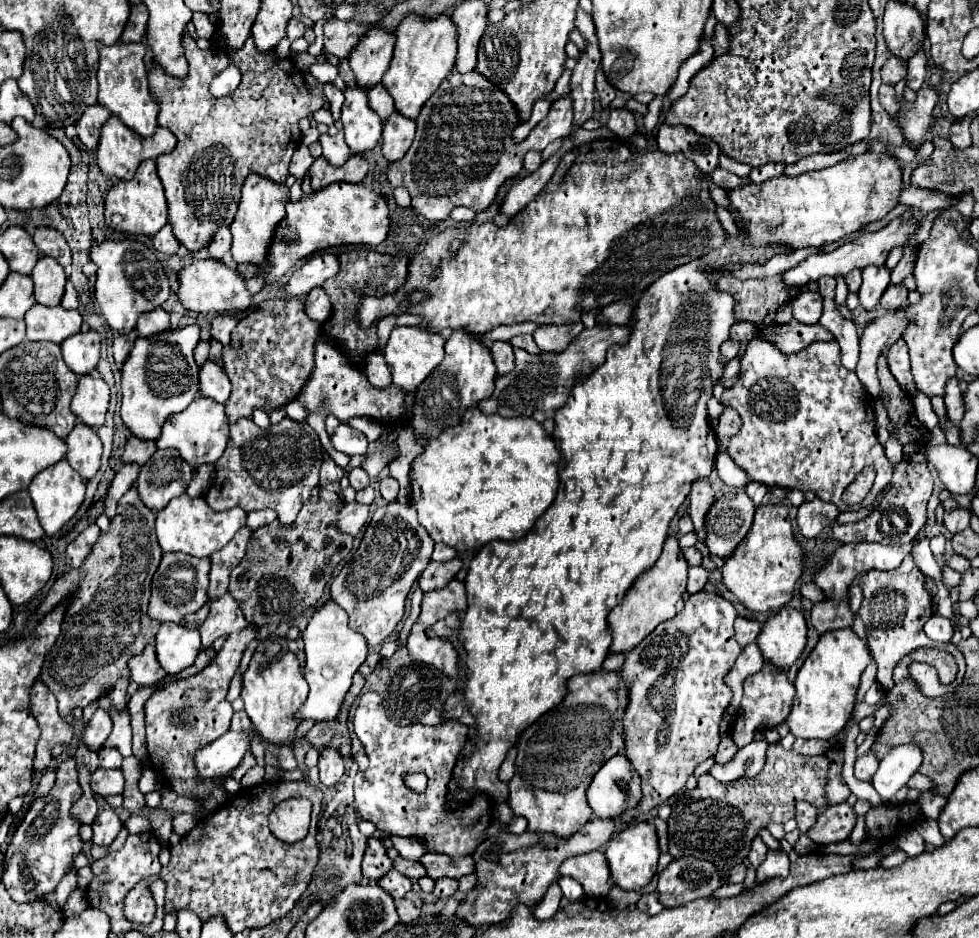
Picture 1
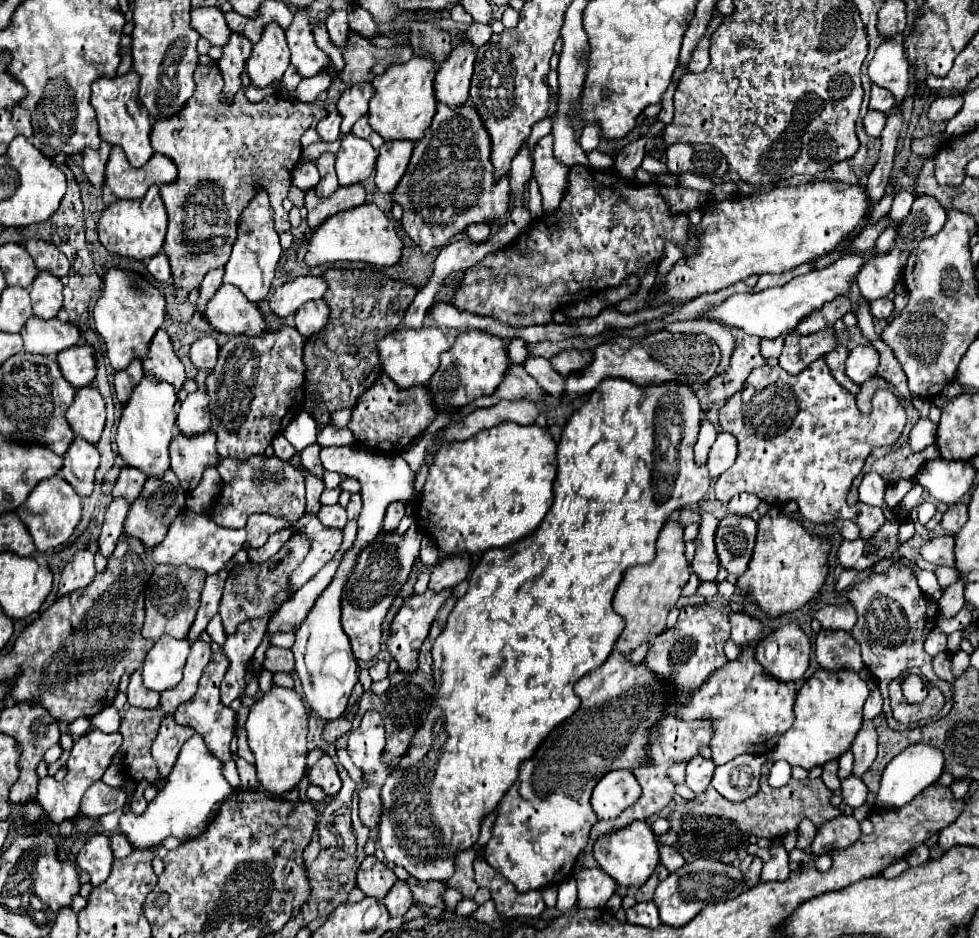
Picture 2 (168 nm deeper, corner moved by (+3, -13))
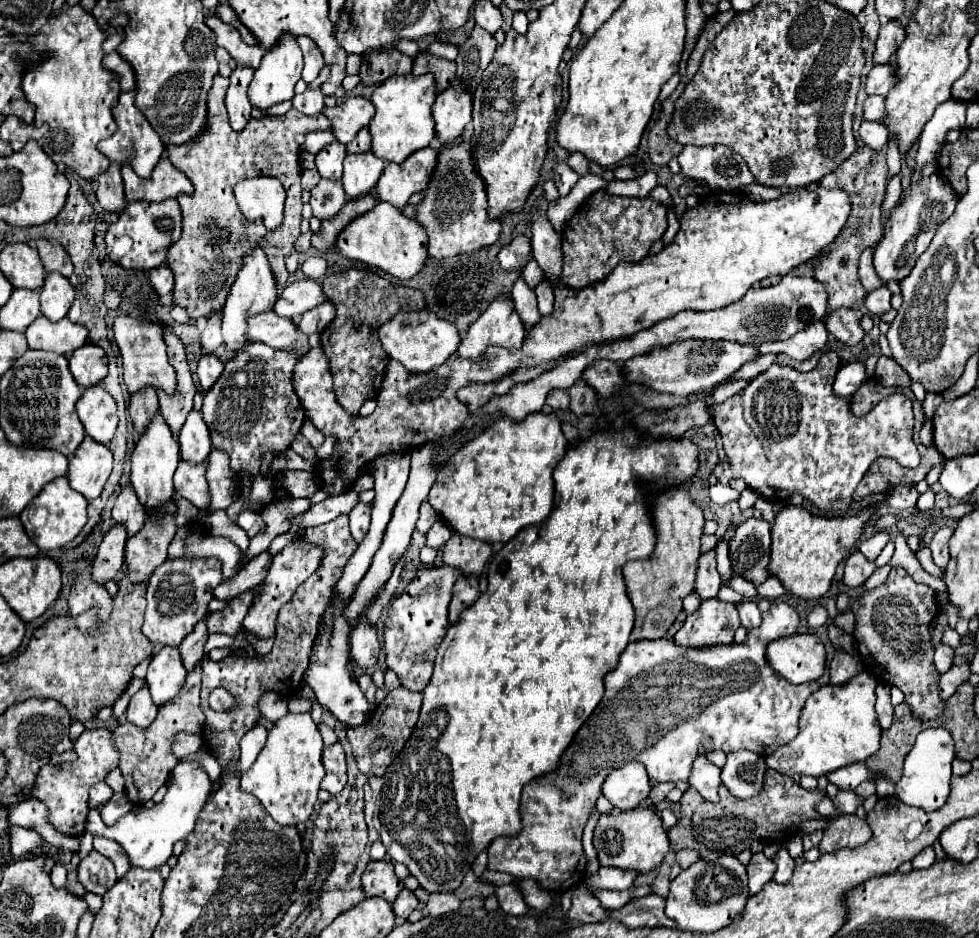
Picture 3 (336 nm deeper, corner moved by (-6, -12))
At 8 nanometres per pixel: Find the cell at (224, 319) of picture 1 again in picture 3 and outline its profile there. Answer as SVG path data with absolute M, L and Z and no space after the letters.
M215 354L201 356L199 368L197 368L197 378L199 378L201 390L207 392L207 388L215 384L215 380L221 376L221 372L223 372L223 362Z

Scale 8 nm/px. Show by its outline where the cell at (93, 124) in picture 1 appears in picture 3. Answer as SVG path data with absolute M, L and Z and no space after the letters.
M111 162L111 166L99 174L97 178L97 200L109 212L121 212L125 206L123 194L123 180L121 180L121 164Z

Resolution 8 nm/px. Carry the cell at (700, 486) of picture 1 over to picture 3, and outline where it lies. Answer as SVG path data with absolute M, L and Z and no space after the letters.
M709 550L707 554L701 554L699 558L695 592L701 596L701 600L707 600L717 596L719 586L721 586L721 576L717 572L717 552Z

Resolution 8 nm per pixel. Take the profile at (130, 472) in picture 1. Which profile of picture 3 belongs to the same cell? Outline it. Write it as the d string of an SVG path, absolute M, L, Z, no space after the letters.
M123 524L113 526L99 550L97 556L93 560L93 578L99 584L105 584L107 580L113 580L117 576L117 572L123 568L125 564L125 540L127 540L127 530Z

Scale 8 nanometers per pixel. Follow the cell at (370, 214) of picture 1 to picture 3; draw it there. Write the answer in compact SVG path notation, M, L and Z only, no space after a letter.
M377 202L373 210L357 216L341 230L335 250L343 258L377 266L393 274L395 278L407 280L415 272L419 272L423 268L423 262L427 260L427 234L415 220L403 216L403 212L393 204Z

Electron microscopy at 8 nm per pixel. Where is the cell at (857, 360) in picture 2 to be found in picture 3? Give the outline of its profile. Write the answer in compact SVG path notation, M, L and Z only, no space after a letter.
M849 362L849 364L843 364L839 368L835 384L833 384L833 390L839 396L853 396L855 390L863 382L867 382L867 368L865 368L865 364L863 362Z

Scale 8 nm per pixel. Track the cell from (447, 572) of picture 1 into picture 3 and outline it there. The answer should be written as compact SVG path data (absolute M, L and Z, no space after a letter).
M453 534L443 548L443 562L447 566L459 568L465 578L473 574L479 576L491 556L491 544L483 540L471 540L461 534Z

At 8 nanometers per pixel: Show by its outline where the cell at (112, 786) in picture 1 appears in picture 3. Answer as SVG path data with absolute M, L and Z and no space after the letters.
M97 782L97 784L91 788L91 794L89 794L89 808L101 808L101 806L107 804L111 798L113 798L111 786L107 786L105 782Z

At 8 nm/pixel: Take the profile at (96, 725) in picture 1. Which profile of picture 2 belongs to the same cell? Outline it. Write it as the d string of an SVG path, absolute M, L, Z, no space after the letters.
M90 729L86 735L82 735L78 741L74 741L74 747L70 751L68 759L68 771L62 781L56 781L54 777L44 777L38 783L38 803L44 807L46 815L50 817L52 823L60 825L62 821L72 821L80 813L80 799L86 793L86 789L94 783L100 781L104 771L110 767L112 757L116 755L118 747L122 743L120 733L102 733L98 729Z

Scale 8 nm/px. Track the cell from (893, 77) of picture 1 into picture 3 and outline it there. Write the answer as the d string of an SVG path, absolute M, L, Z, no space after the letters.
M867 96L865 100L865 120L881 120L887 116L885 96Z

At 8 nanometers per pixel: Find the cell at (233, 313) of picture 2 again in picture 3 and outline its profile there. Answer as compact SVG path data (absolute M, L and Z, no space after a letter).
M261 312L247 318L247 340L287 350L295 344L295 324L291 318L281 318L275 312Z

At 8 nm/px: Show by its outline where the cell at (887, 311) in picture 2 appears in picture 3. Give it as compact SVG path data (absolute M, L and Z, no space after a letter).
M881 286L865 296L865 306L873 316L883 316L891 310L891 292L887 286Z

